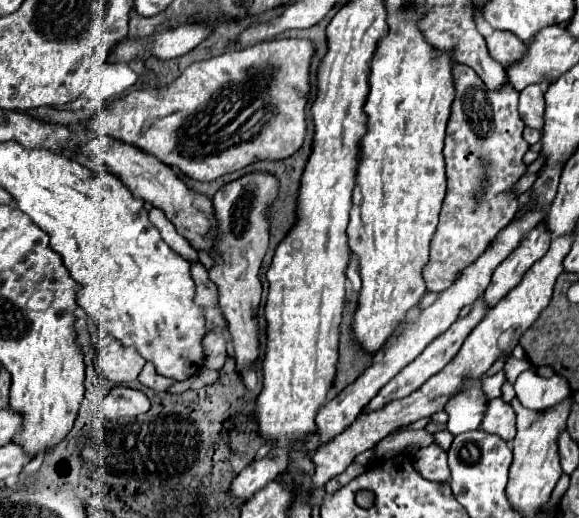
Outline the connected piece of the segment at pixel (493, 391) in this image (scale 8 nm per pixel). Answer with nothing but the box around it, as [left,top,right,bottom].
[482,372,506,400]

